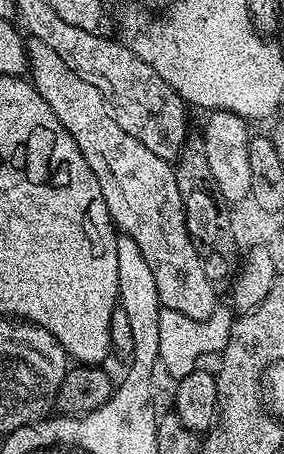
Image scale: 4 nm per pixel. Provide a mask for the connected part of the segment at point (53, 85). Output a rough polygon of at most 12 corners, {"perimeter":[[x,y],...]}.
{"perimeter":[[26,41],[37,94],[69,130],[164,309],[215,313],[174,167],[97,86]]}

